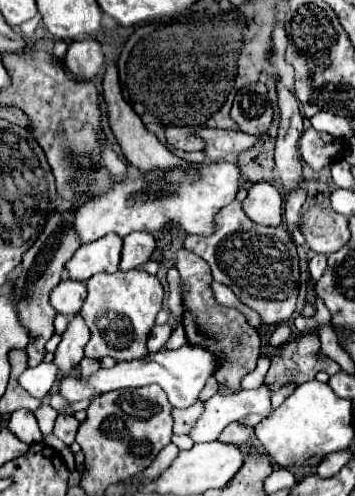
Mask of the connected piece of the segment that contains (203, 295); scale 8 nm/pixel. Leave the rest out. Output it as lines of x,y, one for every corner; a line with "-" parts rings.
179,250
175,254
175,268
179,270
181,278
185,280
185,312
183,312
183,326
187,332
187,338
191,344
201,346
217,354
223,362
221,368
215,372
215,378
219,384
231,388
231,390
241,390
239,382
241,378
251,372
255,367
260,353
260,336
255,330
245,322
245,316
233,308
223,308
215,302
213,292
211,292
211,270
203,258
199,258
193,252

